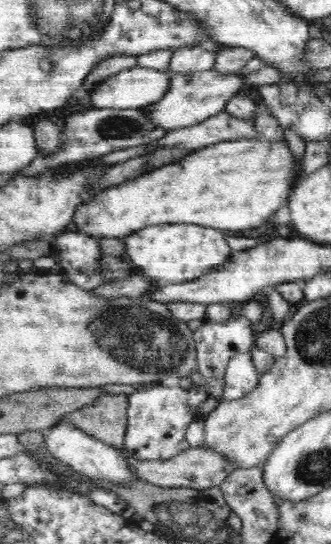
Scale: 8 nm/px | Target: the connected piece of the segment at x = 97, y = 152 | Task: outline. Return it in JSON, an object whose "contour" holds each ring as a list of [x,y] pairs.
{"contour":[[[93,107],[88,110],[84,110],[83,112],[74,112],[68,114],[68,116],[64,117],[63,119],[63,141],[61,142],[61,147],[51,155],[42,155],[42,152],[38,151],[38,154],[33,162],[30,163],[28,167],[21,168],[21,170],[16,173],[24,173],[24,175],[39,175],[41,172],[58,165],[63,165],[66,163],[79,163],[80,161],[88,159],[98,159],[104,156],[104,154],[114,152],[114,150],[122,150],[125,148],[130,148],[130,146],[149,143],[151,140],[156,142],[160,140],[168,132],[168,130],[153,126],[153,124],[149,121],[149,118],[145,116],[146,113],[149,112],[144,112],[143,109]]]}

